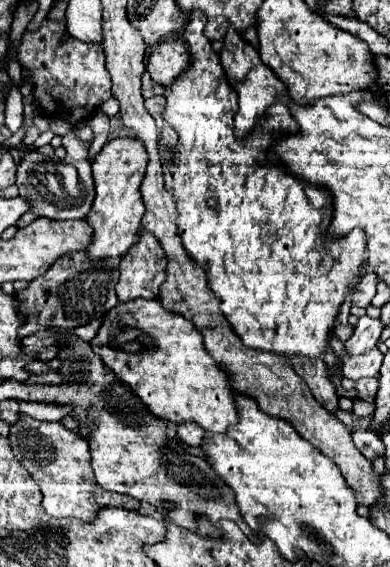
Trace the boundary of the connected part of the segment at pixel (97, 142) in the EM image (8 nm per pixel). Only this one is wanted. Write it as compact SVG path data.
M98 110L98 112L89 118L88 124L90 124L94 134L94 142L90 146L90 158L94 158L98 154L98 150L104 146L104 142L108 140L110 122L108 122L106 114L102 110Z

